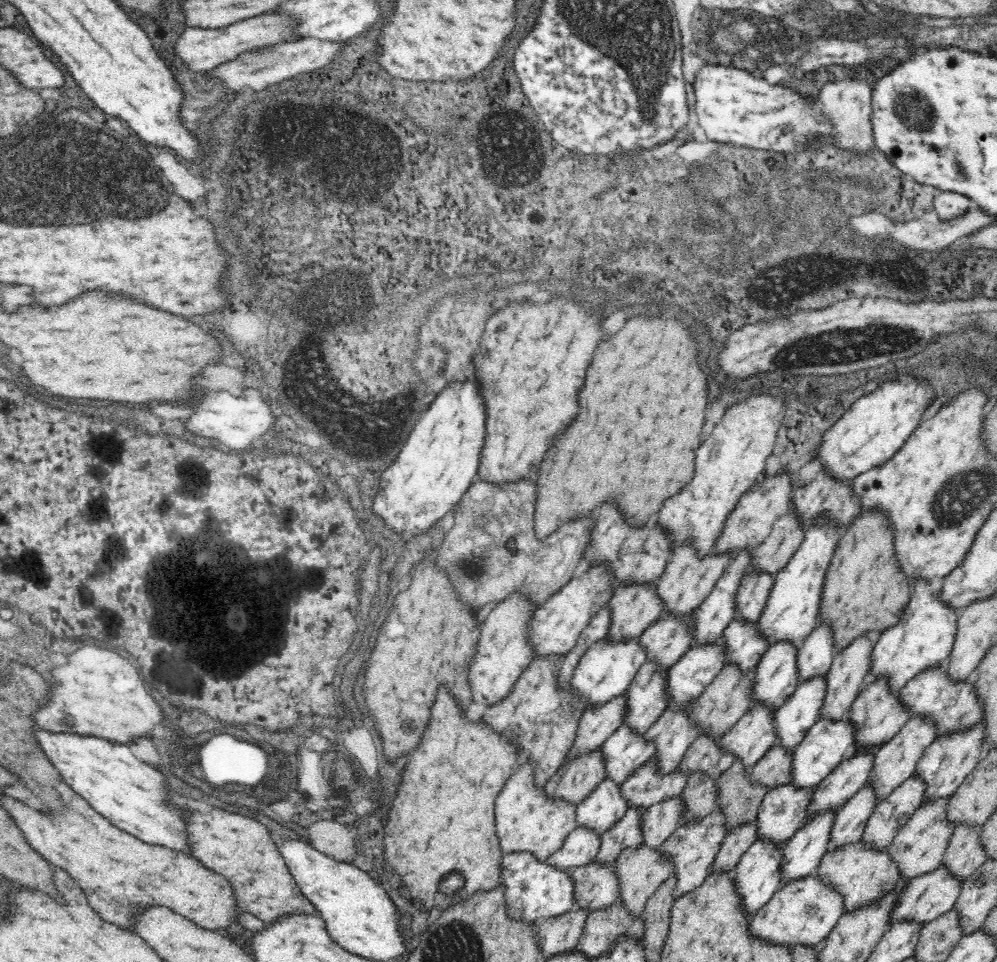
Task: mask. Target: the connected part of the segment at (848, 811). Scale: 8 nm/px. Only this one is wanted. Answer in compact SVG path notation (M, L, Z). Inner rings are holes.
M870 782L864 784L852 798L848 798L836 816L830 848L842 846L846 842L862 840L868 820L874 814L878 804L880 804L880 798L876 794L876 786Z

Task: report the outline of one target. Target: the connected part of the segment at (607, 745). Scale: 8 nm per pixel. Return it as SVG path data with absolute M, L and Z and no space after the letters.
M622 722L622 726L604 742L604 760L606 760L606 776L618 782L626 782L626 778L652 754L656 754L656 744L646 738L646 734L638 734L638 728Z

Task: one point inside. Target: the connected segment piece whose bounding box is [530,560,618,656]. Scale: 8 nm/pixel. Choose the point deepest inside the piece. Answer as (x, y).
(559, 622)

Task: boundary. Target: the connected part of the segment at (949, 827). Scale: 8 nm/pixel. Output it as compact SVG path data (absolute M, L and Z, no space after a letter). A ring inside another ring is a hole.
M952 794L950 796L940 796L940 798L924 800L916 808L916 812L912 812L912 816L904 824L904 828L900 828L900 832L896 834L896 838L888 846L892 856L898 862L900 872L906 874L906 878L912 880L914 876L920 876L924 872L932 872L934 868L938 868L944 862L944 854L948 852L950 840L952 840L954 830L956 830L954 820L948 818L950 800L952 800Z

